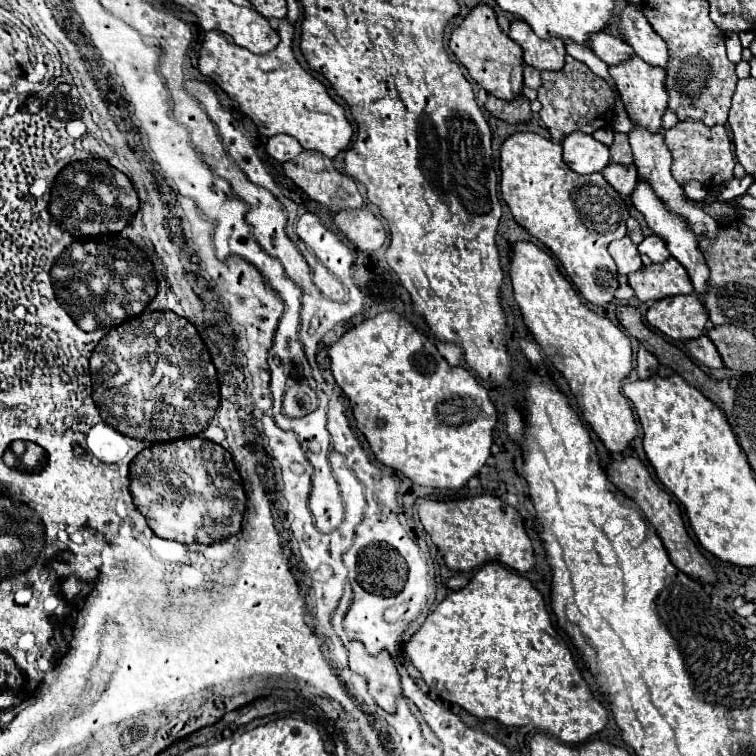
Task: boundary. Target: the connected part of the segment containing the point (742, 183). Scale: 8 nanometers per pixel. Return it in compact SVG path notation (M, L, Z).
M746 173L742 179L733 178L721 186L720 194L717 198L719 202L727 202L742 196L746 193L748 187L753 183L754 177Z

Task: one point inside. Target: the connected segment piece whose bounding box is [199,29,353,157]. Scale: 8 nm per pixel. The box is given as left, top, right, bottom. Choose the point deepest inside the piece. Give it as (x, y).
(273, 89)

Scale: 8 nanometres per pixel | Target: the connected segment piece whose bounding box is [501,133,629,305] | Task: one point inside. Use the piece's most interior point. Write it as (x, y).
(576, 216)

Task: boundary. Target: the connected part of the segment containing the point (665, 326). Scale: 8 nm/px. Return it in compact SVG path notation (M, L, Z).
M691 295L659 299L647 311L647 321L671 339L695 339L707 329L707 311L703 301Z

